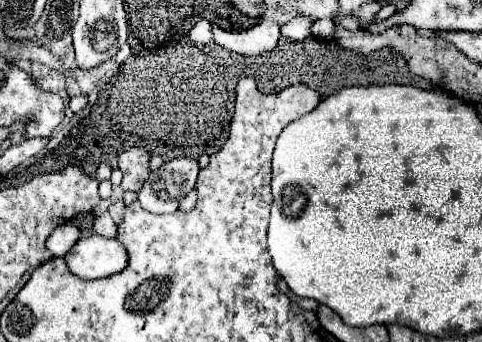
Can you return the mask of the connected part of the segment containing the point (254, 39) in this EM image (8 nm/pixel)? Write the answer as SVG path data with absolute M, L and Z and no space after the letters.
M260 21L248 31L224 31L214 25L216 43L241 55L262 55L270 52L280 39L280 27L272 21Z

